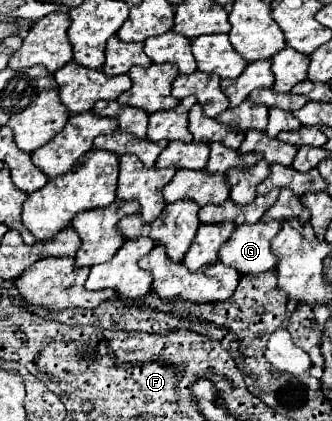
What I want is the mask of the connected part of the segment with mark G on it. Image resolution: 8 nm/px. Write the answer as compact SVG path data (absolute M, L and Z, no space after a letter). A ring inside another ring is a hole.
M257 222L253 226L235 226L233 234L221 246L221 262L237 268L241 274L261 274L275 268L271 240L281 230L279 222Z

